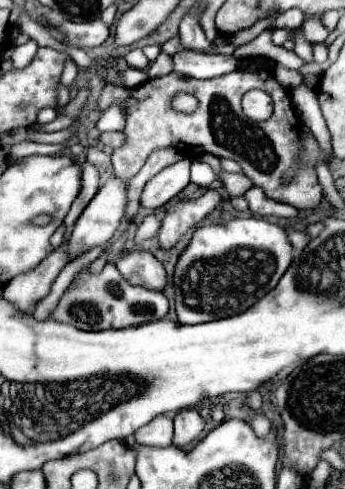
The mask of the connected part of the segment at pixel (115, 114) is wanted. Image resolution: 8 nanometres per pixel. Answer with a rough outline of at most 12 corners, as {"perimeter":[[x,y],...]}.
{"perimeter":[[110,105],[96,125],[104,131],[122,131],[120,105]]}

